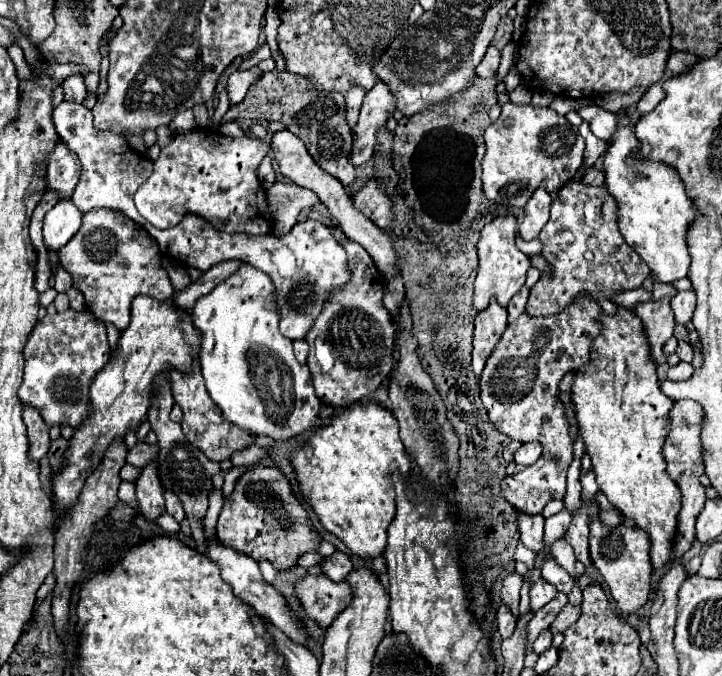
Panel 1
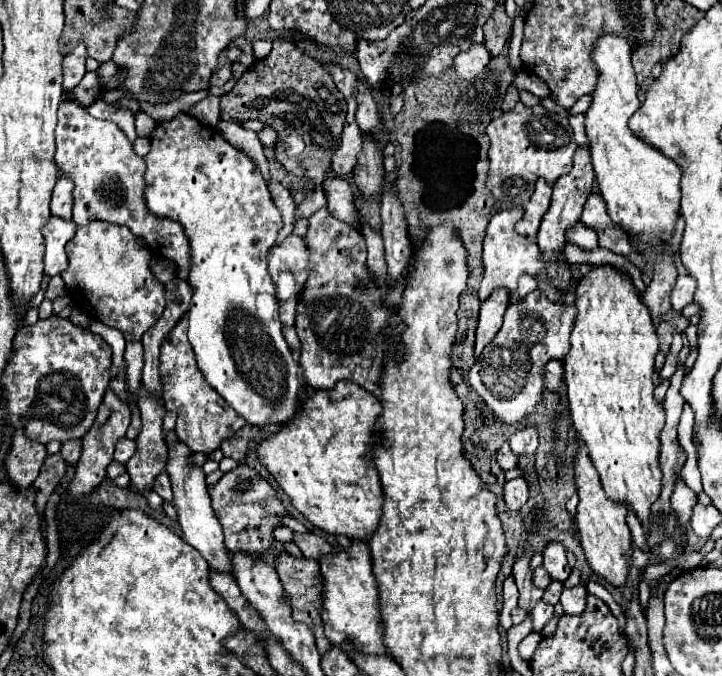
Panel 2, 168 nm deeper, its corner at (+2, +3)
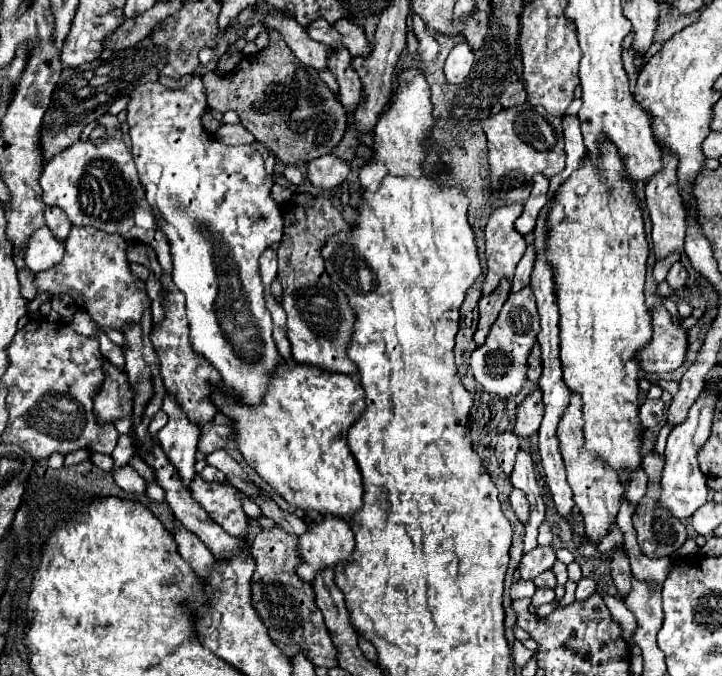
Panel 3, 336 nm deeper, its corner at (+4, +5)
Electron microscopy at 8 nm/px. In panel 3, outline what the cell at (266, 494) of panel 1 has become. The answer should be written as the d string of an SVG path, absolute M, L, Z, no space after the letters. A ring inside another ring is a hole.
M196 475L196 479L192 479L190 493L208 511L210 519L228 531L228 535L246 535L248 519L242 511L240 495L230 485L208 483Z

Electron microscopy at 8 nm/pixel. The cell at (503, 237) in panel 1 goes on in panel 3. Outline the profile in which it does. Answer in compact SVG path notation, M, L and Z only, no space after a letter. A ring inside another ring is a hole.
M522 203L496 209L486 225L486 259L488 273L484 279L484 295L490 295L500 279L512 281L514 269L526 251L526 239L514 229L514 221L522 215Z

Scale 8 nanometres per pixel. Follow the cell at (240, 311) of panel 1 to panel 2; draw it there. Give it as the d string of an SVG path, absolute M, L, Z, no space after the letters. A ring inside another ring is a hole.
M180 113L178 117L174 117L172 121L166 121L166 123L160 123L156 125L154 133L152 133L152 149L150 153L144 157L146 159L146 187L144 187L144 199L146 199L146 207L150 213L154 213L156 217L166 217L166 219L172 219L172 221L178 221L182 223L188 239L190 239L190 247L192 247L192 269L190 269L190 275L188 275L188 283L192 285L192 307L188 311L188 319L190 319L190 325L188 325L188 339L190 339L190 345L194 349L194 355L196 355L196 361L198 361L198 367L200 371L204 373L208 385L214 387L214 391L240 415L244 417L250 425L258 425L258 427L264 427L264 425L276 425L276 423L286 423L290 421L294 415L300 413L300 407L302 407L302 397L304 397L304 383L300 381L298 377L298 363L292 359L292 351L282 335L282 323L278 319L278 303L276 303L276 289L274 289L274 283L272 283L272 277L268 273L268 265L266 265L266 259L260 259L266 255L266 251L274 245L276 241L276 235L282 227L282 217L280 217L280 211L276 209L272 197L270 197L270 191L268 191L268 185L266 181L262 179L262 175L258 173L258 169L254 167L252 159L238 151L236 147L232 147L228 141L224 141L224 137L218 133L218 131L212 131L212 129L206 129L196 117L192 115L186 115L186 113Z

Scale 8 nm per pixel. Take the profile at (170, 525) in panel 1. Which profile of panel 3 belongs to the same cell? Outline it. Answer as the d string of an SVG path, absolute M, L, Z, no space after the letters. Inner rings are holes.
M128 465L112 469L114 481L128 493L144 493L146 491L146 481Z

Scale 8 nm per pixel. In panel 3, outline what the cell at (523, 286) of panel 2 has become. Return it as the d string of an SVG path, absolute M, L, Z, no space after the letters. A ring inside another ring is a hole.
M528 245L524 257L520 259L518 267L516 267L516 273L514 273L514 279L512 279L512 291L520 291L522 287L526 287L530 283L530 275L532 275L532 263L534 263L534 251L532 251L532 245Z

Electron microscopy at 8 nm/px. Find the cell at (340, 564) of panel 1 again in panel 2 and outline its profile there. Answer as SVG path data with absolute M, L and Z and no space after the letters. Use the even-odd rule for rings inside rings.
M308 533L308 535L294 535L296 539L296 545L302 549L304 557L308 559L314 559L314 561L320 561L322 557L330 555L332 553L332 547L326 539L322 539L320 535L314 535L314 533Z

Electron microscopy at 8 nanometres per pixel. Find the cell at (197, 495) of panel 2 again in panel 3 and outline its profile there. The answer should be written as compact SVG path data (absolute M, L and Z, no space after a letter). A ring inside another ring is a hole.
M168 393L162 401L162 411L168 415L168 423L158 431L156 437L164 447L166 455L170 457L172 465L182 475L184 485L188 487L196 475L194 453L198 449L200 427L196 427L196 423L192 423L188 417L184 417L176 399L172 399Z

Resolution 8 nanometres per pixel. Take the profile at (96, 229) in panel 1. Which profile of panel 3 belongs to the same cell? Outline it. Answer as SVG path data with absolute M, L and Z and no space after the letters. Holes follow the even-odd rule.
M72 227L64 251L64 257L56 267L36 273L34 283L40 293L70 295L100 327L120 331L130 321L140 321L142 313L150 309L146 285L130 273L126 241L120 235L108 235L96 227Z

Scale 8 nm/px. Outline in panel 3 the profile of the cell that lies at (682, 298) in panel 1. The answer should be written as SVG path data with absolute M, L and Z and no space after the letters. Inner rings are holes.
M680 261L670 267L670 271L668 271L668 275L666 275L666 281L668 281L668 285L670 285L674 291L680 291L680 289L686 287L688 275L686 275L686 269L684 269L684 265L682 265Z

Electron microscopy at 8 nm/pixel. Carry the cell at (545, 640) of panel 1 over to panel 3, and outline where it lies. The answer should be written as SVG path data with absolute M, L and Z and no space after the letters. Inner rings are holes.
M548 587L536 589L536 593L534 593L534 597L532 597L532 605L534 605L534 607L540 607L540 605L550 603L550 601L554 601L554 589L548 589Z

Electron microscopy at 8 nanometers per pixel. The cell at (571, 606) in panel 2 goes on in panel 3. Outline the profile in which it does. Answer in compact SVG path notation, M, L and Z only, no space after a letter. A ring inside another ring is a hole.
M580 579L578 589L576 589L576 601L584 601L592 593L596 593L596 583L592 579Z

